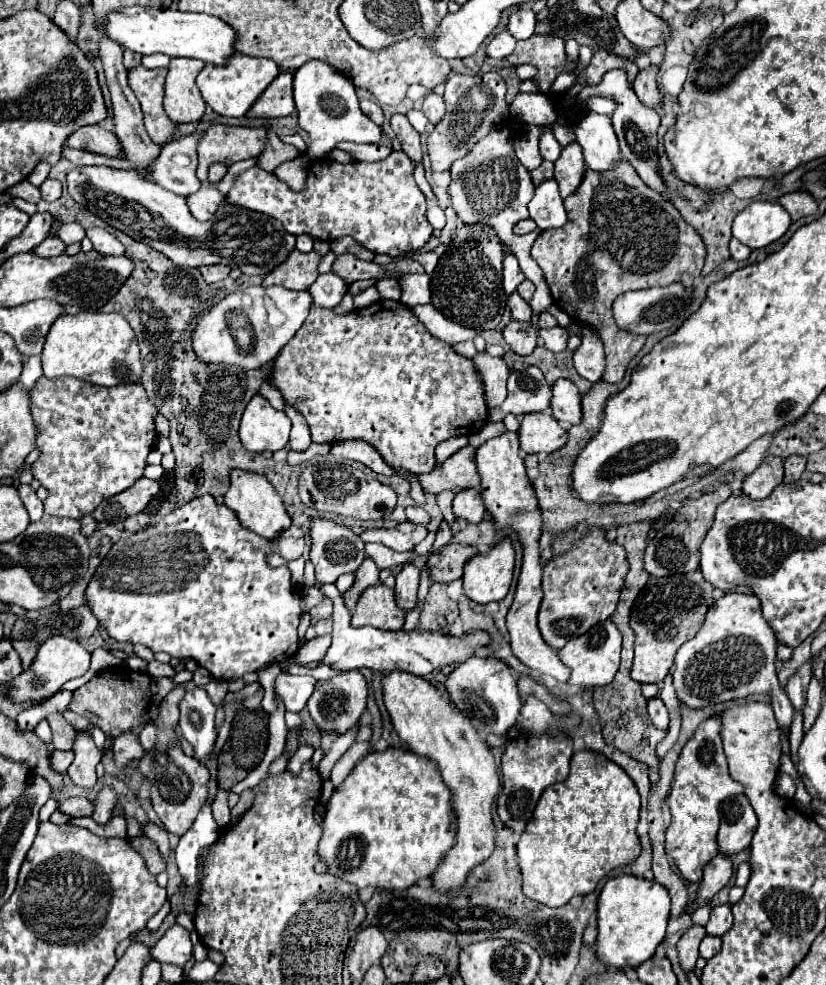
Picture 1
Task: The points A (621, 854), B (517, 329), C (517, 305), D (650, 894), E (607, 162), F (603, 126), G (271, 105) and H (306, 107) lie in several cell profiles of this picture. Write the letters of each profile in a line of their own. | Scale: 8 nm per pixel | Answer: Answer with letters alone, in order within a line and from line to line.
A
B
C
D
E F
G
H

